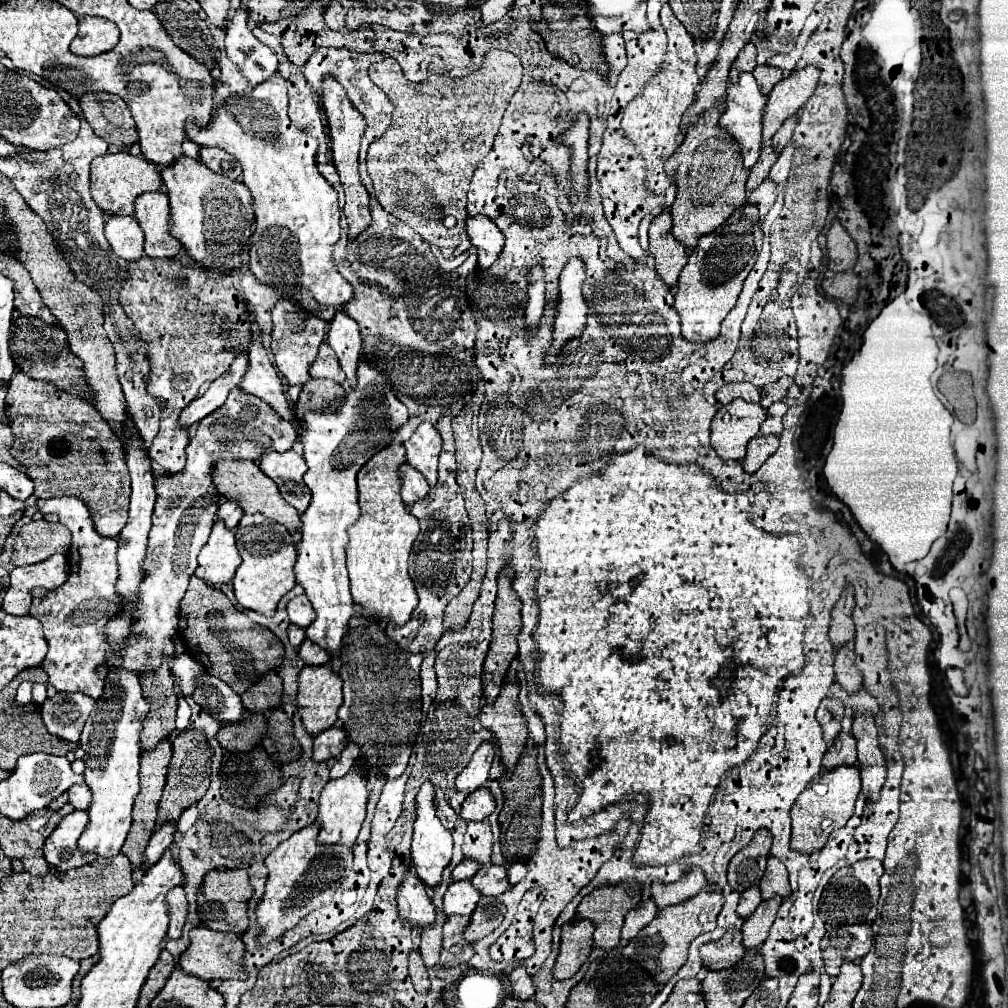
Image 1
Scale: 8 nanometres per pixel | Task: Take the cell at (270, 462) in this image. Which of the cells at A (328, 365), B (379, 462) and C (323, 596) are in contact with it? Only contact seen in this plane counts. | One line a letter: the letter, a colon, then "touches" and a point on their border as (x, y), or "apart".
A: apart
B: apart
C: touches (306, 484)

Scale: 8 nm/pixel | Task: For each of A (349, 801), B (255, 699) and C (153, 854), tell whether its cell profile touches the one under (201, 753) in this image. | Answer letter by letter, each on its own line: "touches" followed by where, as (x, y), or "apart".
A: apart
B: apart
C: touches (165, 823)

